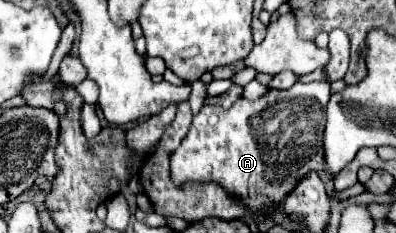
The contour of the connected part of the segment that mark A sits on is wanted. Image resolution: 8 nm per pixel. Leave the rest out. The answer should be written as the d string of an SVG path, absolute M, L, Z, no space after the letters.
M297 82L289 90L269 90L259 100L239 98L229 110L221 106L203 106L199 114L193 116L189 134L183 138L181 146L171 156L171 178L179 186L187 180L217 182L229 190L229 194L241 198L249 208L263 210L265 206L281 204L285 194L293 190L297 178L307 172L323 170L321 160L321 140L325 130L325 104L329 102L331 86L327 82Z

